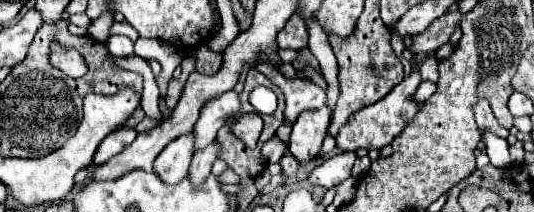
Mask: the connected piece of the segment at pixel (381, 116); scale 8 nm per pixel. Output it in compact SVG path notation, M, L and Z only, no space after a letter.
M421 53L415 55L417 65L411 69L411 75L407 75L401 85L397 85L397 89L393 89L393 93L385 95L377 105L369 107L369 109L361 109L357 113L353 113L353 117L349 117L349 121L337 131L335 141L337 141L337 149L339 151L357 151L357 149L383 149L385 145L389 145L393 141L393 137L397 137L397 133L401 133L401 129L405 127L405 121L411 121L415 117L415 113L419 111L419 105L415 101L411 101L411 95L415 93L415 89L421 83L421 75L419 75L419 65L427 59L429 55Z

